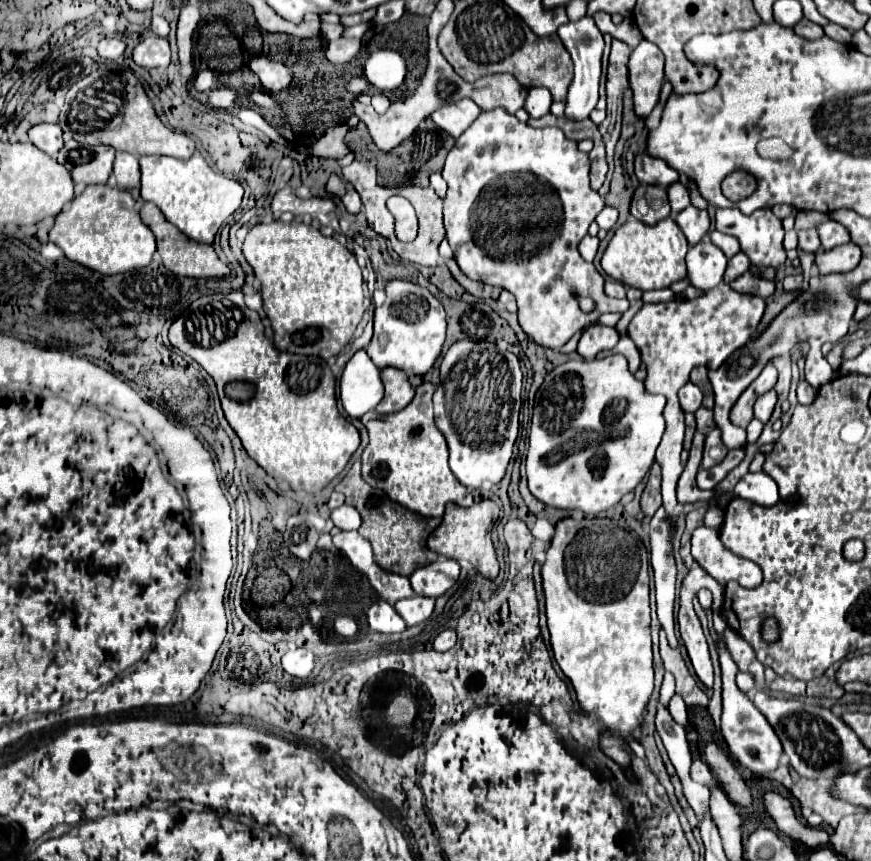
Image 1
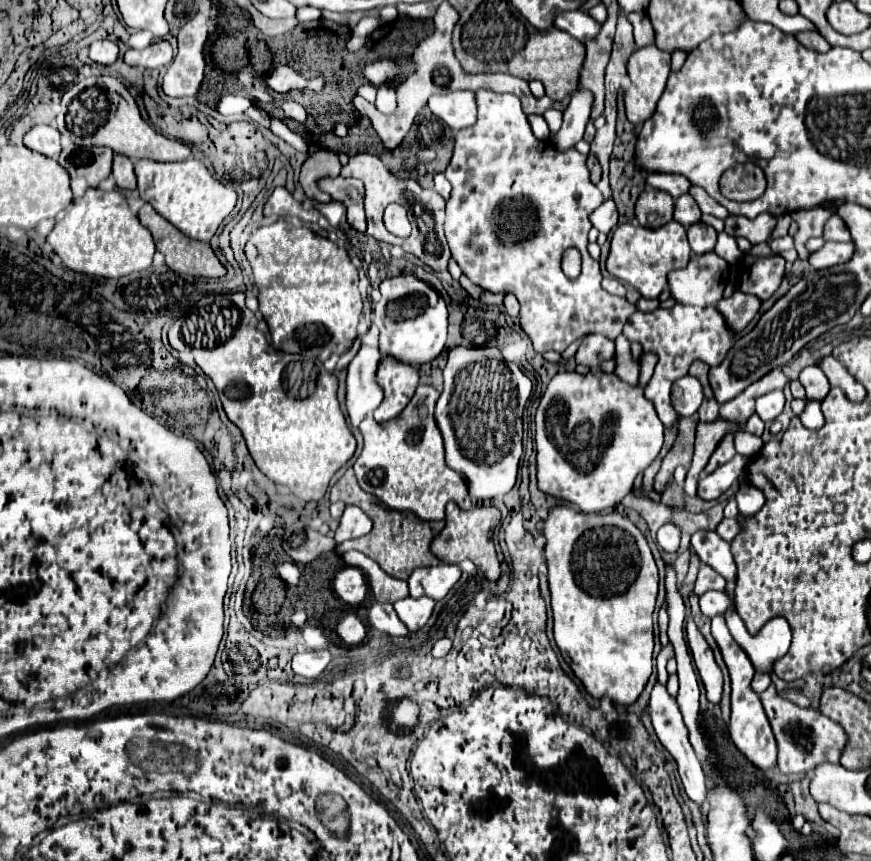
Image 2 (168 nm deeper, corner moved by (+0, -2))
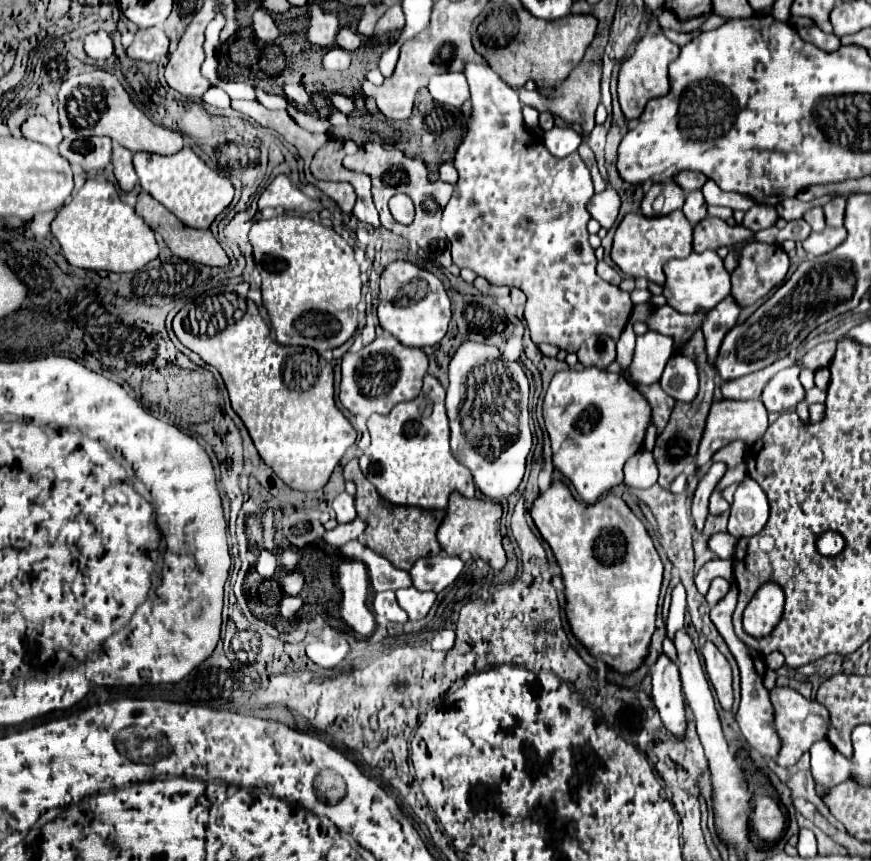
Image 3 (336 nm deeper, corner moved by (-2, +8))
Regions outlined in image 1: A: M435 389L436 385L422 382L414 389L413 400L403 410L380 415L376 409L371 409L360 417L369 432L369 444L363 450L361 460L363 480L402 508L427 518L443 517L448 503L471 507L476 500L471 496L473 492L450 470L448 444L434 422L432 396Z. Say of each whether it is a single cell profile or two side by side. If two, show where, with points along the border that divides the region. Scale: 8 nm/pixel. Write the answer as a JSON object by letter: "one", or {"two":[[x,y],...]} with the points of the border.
{"A":"one"}

